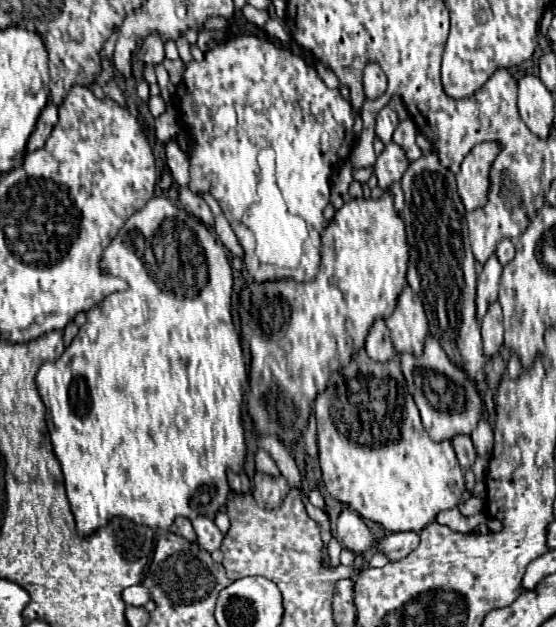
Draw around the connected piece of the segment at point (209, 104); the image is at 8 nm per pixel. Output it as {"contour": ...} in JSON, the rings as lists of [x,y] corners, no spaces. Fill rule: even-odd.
{"contour":[[[236,36],[232,40],[220,42],[214,50],[208,50],[202,62],[188,62],[182,84],[176,88],[180,100],[180,120],[190,132],[194,142],[190,150],[190,184],[188,188],[194,194],[210,192],[220,204],[226,220],[234,228],[240,246],[244,248],[244,264],[254,280],[280,280],[294,278],[296,282],[314,280],[320,264],[320,232],[324,228],[324,208],[330,202],[330,176],[336,162],[346,158],[354,146],[354,112],[350,102],[340,94],[338,88],[328,88],[316,74],[312,66],[304,62],[302,56],[296,56],[290,48],[278,46],[270,40],[260,40],[256,36]],[[226,112],[234,112],[234,120],[224,118]],[[214,120],[220,124],[214,128]],[[272,164],[272,174],[280,194],[284,194],[286,208],[290,214],[298,214],[306,220],[310,236],[302,244],[302,256],[298,268],[276,266],[270,262],[260,262],[254,256],[254,236],[246,226],[246,214],[252,204],[258,200],[258,184],[264,172],[264,166]]]}

